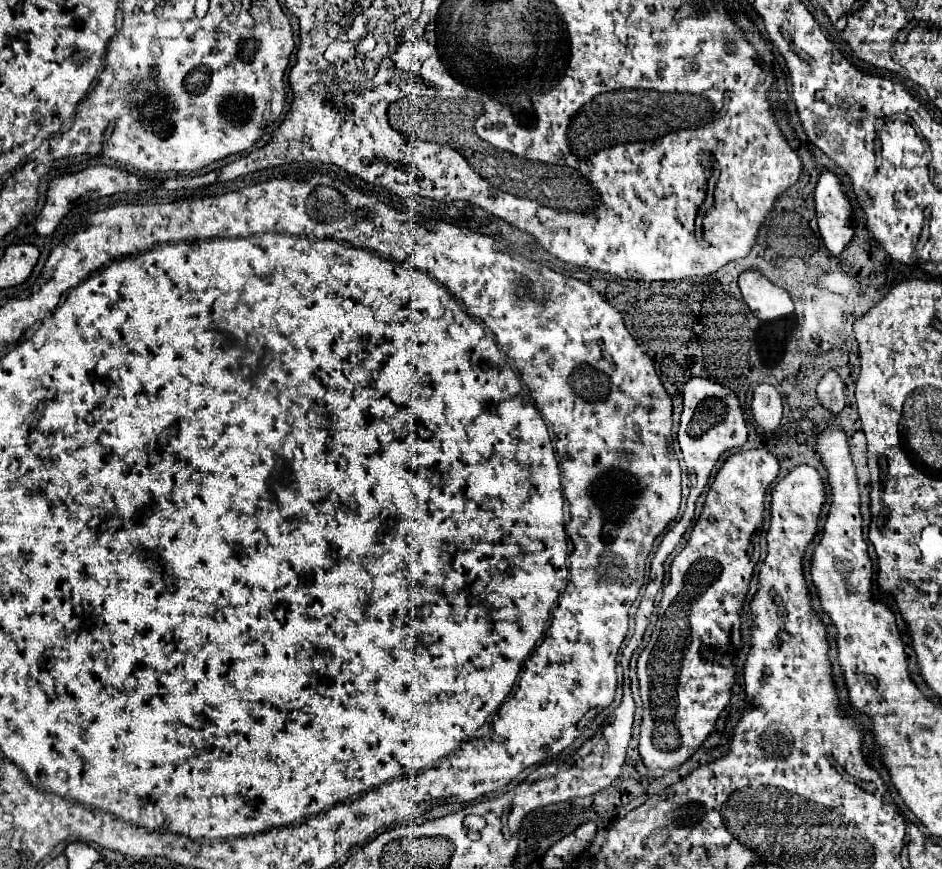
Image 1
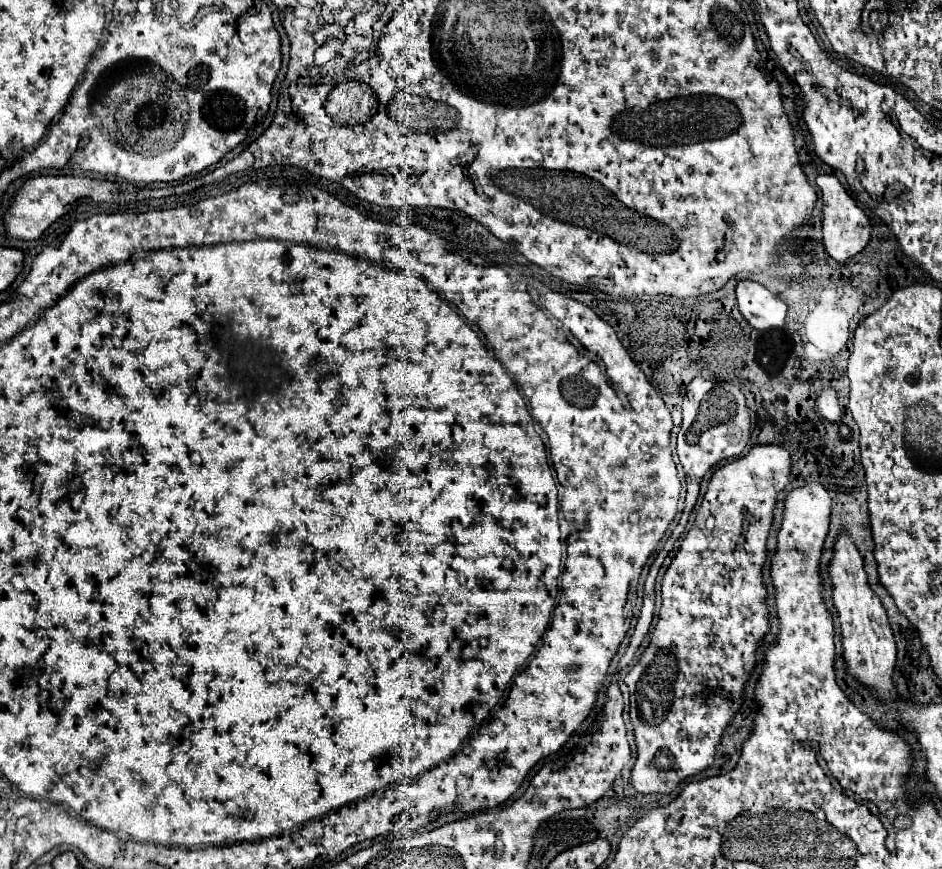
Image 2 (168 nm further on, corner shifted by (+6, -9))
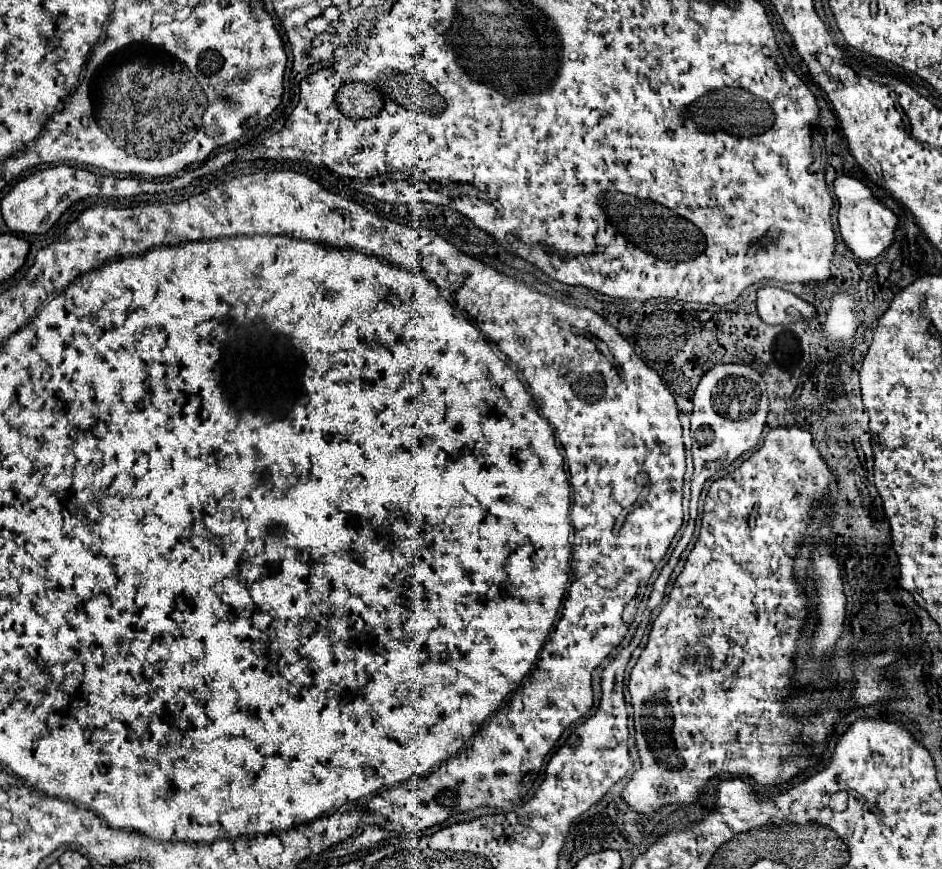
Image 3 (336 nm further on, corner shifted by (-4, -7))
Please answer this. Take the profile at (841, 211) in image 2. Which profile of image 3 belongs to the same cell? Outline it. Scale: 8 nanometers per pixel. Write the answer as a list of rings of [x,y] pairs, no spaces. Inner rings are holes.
[[[841,175],[835,179],[833,187],[835,187],[835,195],[839,199],[839,229],[841,229],[841,237],[843,237],[845,245],[859,259],[875,259],[879,253],[883,253],[891,245],[897,223],[899,223],[897,215],[891,209],[887,209],[873,195],[873,191],[855,177]]]

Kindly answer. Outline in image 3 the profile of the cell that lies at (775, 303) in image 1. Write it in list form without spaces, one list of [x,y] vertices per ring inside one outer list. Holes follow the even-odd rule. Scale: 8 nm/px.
[[[779,287],[759,289],[757,309],[759,309],[759,317],[771,325],[787,325],[787,323],[811,319],[817,315],[813,305]]]

